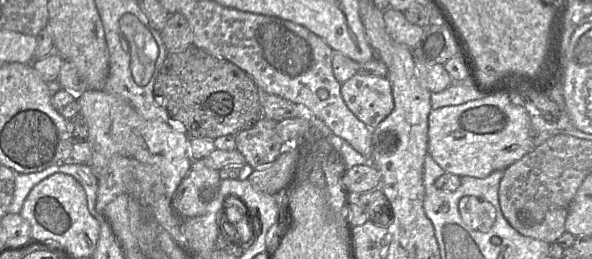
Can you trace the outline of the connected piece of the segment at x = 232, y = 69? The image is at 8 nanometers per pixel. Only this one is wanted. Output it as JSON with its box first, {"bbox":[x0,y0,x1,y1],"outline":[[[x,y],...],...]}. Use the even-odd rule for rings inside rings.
{"bbox":[153,46,264,138],"outline":[[[196,46],[167,54],[154,83],[153,97],[168,113],[167,124],[189,138],[236,135],[264,117],[259,88],[253,78],[234,63]]]}

